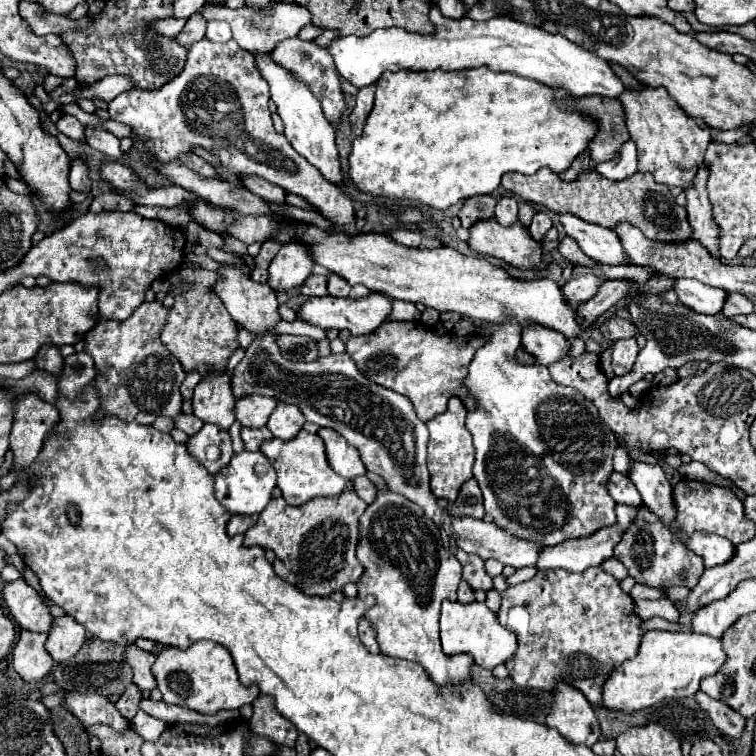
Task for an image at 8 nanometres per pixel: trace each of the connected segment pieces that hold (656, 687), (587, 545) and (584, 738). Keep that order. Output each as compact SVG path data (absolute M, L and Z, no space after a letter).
M650 630L642 636L638 656L624 662L608 676L604 686L604 706L612 710L640 710L664 698L690 698L702 678L716 674L726 662L720 638L696 632Z
M616 504L616 516L618 516L618 522L616 526L608 526L608 528L602 528L598 530L596 534L588 536L588 538L578 538L578 540L566 540L558 546L544 546L540 552L538 552L538 568L540 570L556 570L556 568L564 568L568 572L584 572L586 568L590 566L600 566L604 560L612 558L612 550L614 546L620 542L622 538L622 532L630 526L630 522L634 520L636 516L636 510L632 506L622 506L622 504Z
M560 684L554 690L554 704L546 718L546 726L558 730L572 744L592 746L600 740L598 718L594 716L590 702L582 692L566 684Z

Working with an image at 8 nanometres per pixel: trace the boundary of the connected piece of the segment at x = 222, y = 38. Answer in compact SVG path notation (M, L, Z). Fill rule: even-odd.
M208 22L206 28L206 38L210 42L228 42L232 38L230 26L226 22Z

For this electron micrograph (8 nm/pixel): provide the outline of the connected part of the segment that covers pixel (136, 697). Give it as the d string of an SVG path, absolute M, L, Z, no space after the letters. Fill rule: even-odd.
M130 684L126 686L126 690L120 694L118 702L116 702L116 708L122 712L122 716L126 718L134 718L134 714L138 712L138 706L140 706L140 700L142 700L142 692L136 684Z

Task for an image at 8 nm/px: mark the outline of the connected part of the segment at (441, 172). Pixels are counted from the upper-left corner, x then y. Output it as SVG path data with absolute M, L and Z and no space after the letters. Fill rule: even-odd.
M488 68L452 72L386 71L376 82L374 108L364 132L352 142L348 156L350 180L356 190L370 196L414 200L436 210L446 210L464 198L492 194L500 186L504 172L534 174L538 168L548 166L560 174L596 134L590 118L554 106L556 100L566 96L564 90L552 90L540 82L508 72L492 72Z

